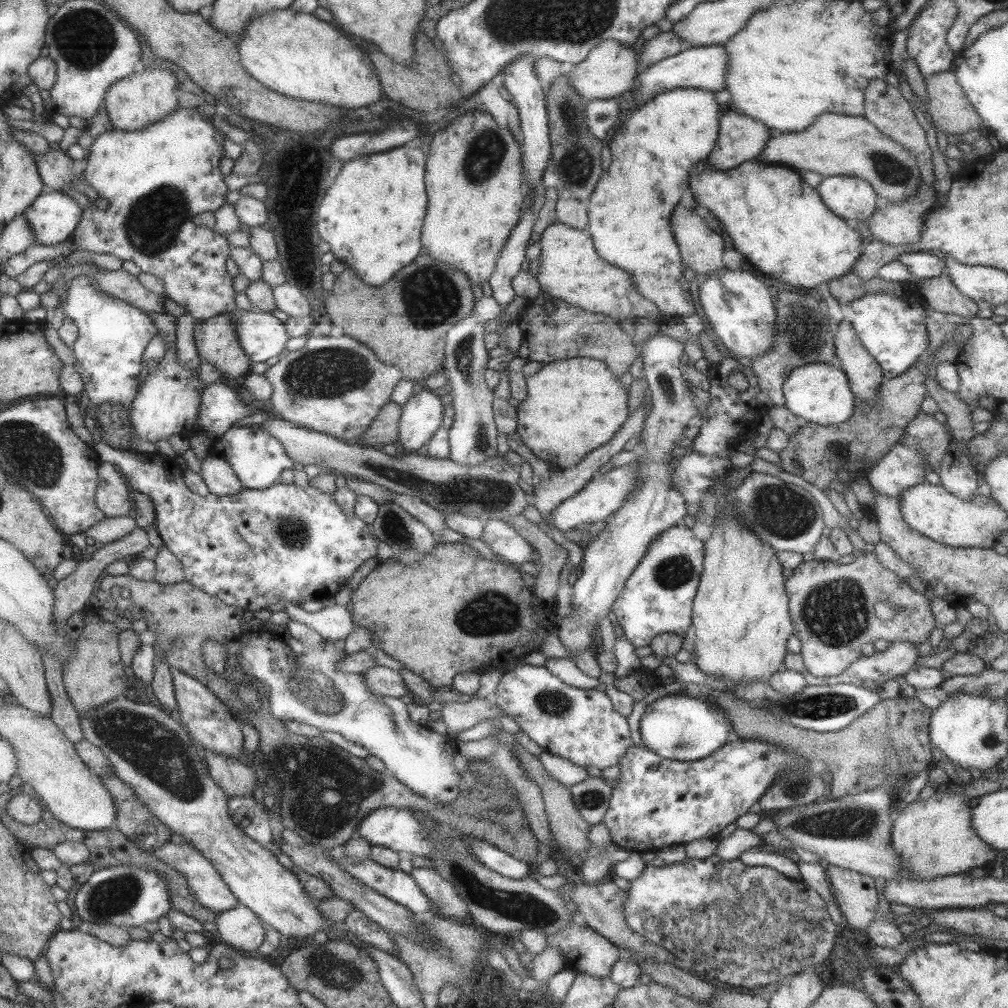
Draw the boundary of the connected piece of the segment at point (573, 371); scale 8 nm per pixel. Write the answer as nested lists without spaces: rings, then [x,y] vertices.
[[[574,357],[545,363],[538,372],[526,378],[526,384],[528,396],[517,407],[517,433],[534,455],[558,470],[576,466],[597,447],[596,444],[598,447],[606,444],[628,418],[628,390],[620,386],[620,378],[611,374],[604,361]]]

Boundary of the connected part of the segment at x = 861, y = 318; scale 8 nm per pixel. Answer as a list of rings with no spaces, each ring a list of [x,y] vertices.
[[[878,288],[873,294],[865,292],[860,298],[850,302],[854,316],[850,321],[864,348],[880,363],[884,378],[891,379],[906,372],[914,362],[927,352],[930,338],[925,324],[928,306],[922,306],[922,296],[918,288],[910,294],[896,297]]]

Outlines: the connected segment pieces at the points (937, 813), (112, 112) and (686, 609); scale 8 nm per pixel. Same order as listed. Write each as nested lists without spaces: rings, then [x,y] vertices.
[[[959,790],[958,794],[913,801],[895,814],[892,847],[900,855],[900,867],[906,871],[904,877],[930,880],[989,867],[995,861],[996,849],[980,839],[972,829],[972,810],[968,800]]]
[[[169,67],[148,68],[142,74],[134,73],[114,82],[106,92],[104,106],[113,129],[135,132],[174,113],[180,107],[177,91],[177,75]]]
[[[682,523],[661,533],[628,578],[612,604],[625,637],[634,646],[650,646],[658,634],[674,633],[685,637],[692,626],[693,601],[703,572],[704,542]]]

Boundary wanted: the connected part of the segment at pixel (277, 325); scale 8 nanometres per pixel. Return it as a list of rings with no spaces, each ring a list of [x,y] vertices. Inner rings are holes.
[[[260,310],[234,312],[238,339],[252,362],[266,362],[280,355],[291,338],[284,321]]]

